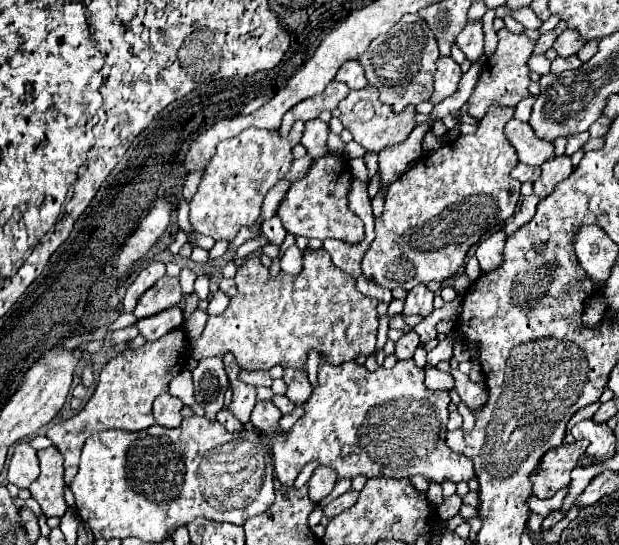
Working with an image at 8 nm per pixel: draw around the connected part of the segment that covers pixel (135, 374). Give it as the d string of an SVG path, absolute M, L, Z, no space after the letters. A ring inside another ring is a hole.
M176 328L174 332L168 332L156 342L146 342L142 348L136 350L124 350L112 360L108 360L108 364L100 372L98 386L88 404L84 406L84 410L78 412L74 418L58 422L46 430L46 436L64 456L64 468L66 468L64 480L68 484L74 480L78 472L80 450L88 436L112 428L136 432L156 424L152 416L152 402L156 400L158 394L168 392L170 380L186 368L188 358L190 358L190 342L186 338L186 332L184 328Z

